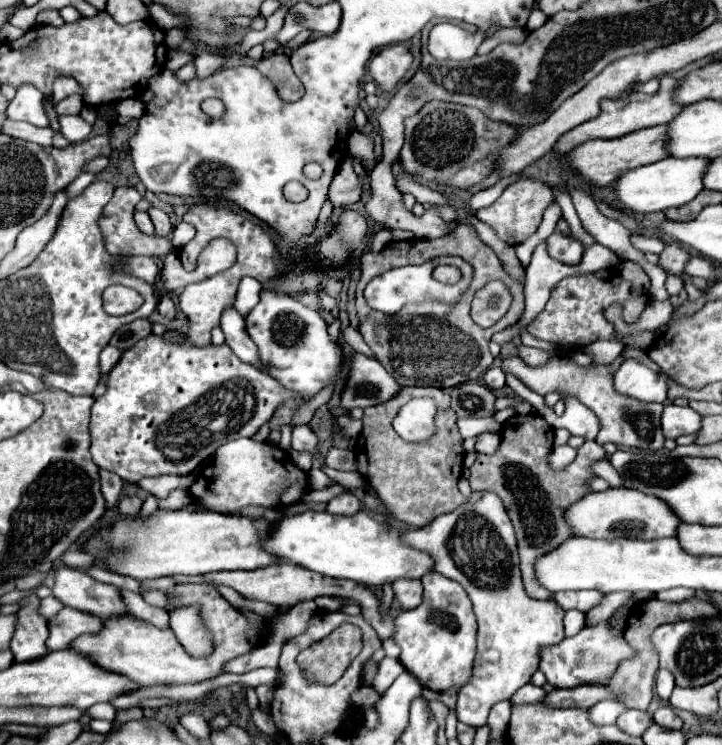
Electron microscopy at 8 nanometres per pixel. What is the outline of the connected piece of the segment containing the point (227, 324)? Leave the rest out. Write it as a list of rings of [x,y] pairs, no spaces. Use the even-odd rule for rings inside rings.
[[[228,306],[228,308],[222,312],[220,328],[222,328],[222,332],[226,334],[226,344],[232,348],[232,352],[234,352],[242,362],[254,364],[256,368],[262,370],[262,364],[260,364],[260,360],[258,360],[258,348],[256,348],[256,344],[252,342],[252,338],[250,338],[248,332],[246,332],[244,318],[240,316],[240,312],[238,312],[234,306]]]

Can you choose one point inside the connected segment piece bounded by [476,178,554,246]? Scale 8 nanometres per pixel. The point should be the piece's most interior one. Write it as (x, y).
(518, 212)

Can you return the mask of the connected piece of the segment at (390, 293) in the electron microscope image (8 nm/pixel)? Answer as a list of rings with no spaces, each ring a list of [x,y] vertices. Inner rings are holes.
[[[440,256],[440,258],[432,258],[424,264],[416,264],[416,266],[402,266],[402,268],[394,268],[390,272],[384,272],[382,276],[376,276],[364,290],[364,298],[368,302],[368,306],[372,310],[378,310],[382,314],[396,314],[400,312],[400,308],[404,304],[418,304],[418,302],[426,302],[426,300],[438,300],[444,304],[456,304],[460,300],[460,296],[468,290],[470,282],[474,276],[474,268],[472,264],[468,264],[462,258],[454,258],[454,256]],[[438,264],[452,264],[458,266],[462,270],[462,280],[454,286],[450,284],[440,284],[432,278],[432,268]]]

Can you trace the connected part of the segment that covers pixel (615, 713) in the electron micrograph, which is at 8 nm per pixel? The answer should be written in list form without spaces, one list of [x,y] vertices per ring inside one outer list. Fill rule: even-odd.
[[[604,700],[604,702],[598,702],[594,704],[590,710],[588,710],[588,718],[592,724],[614,724],[616,718],[626,710],[626,706],[620,706],[616,704],[614,700]]]

